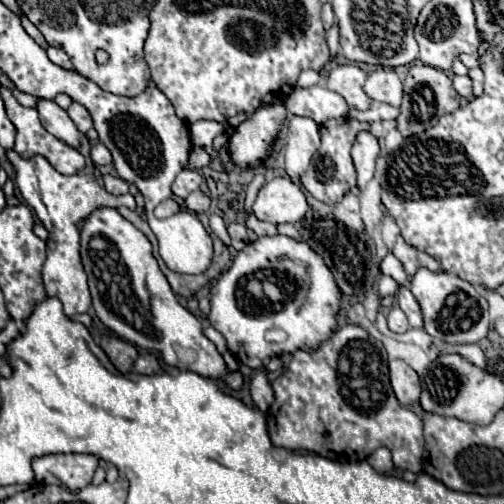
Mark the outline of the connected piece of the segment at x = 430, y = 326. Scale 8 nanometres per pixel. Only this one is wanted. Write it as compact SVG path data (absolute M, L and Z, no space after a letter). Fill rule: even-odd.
M420 268L410 278L410 292L414 294L422 308L424 330L428 334L452 344L474 344L486 336L490 326L488 302L470 282L444 270L432 272L428 268Z

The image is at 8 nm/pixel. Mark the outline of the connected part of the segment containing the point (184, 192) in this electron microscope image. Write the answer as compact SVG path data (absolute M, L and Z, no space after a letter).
M184 168L184 170L176 176L176 180L174 180L174 184L172 184L172 192L174 192L174 196L178 196L178 198L186 198L190 192L194 192L194 190L200 188L202 180L204 180L204 178L202 178L200 172L190 170L190 168Z

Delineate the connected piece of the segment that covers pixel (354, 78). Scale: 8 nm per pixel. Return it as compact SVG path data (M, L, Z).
M340 64L328 74L328 88L338 92L350 108L368 110L372 98L364 92L366 72L356 64Z

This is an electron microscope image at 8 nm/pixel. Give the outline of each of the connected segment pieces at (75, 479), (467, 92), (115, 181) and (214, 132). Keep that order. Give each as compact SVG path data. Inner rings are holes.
M46 454L32 460L35 482L82 490L92 482L98 458L92 454Z
M464 74L464 76L452 76L452 88L464 96L464 98L472 98L472 80Z
M106 174L106 192L108 192L108 194L114 194L114 196L128 194L128 182L124 182L124 180L118 178L118 176Z
M200 120L200 122L194 122L188 126L192 144L200 146L200 148L210 148L214 138L220 134L220 130L224 130L222 124L212 122L212 120Z

